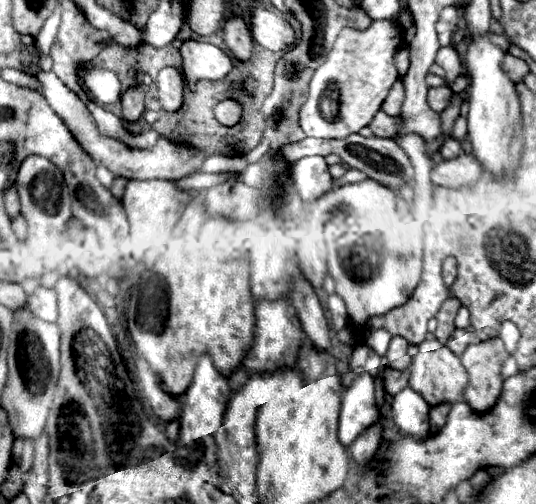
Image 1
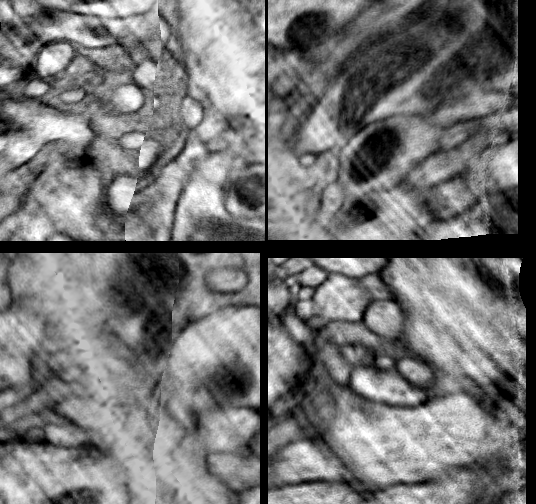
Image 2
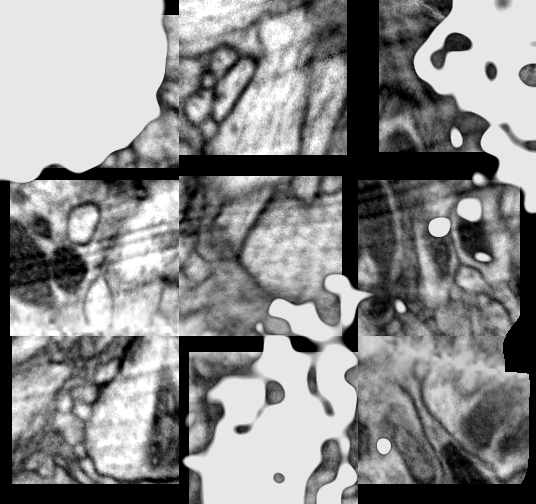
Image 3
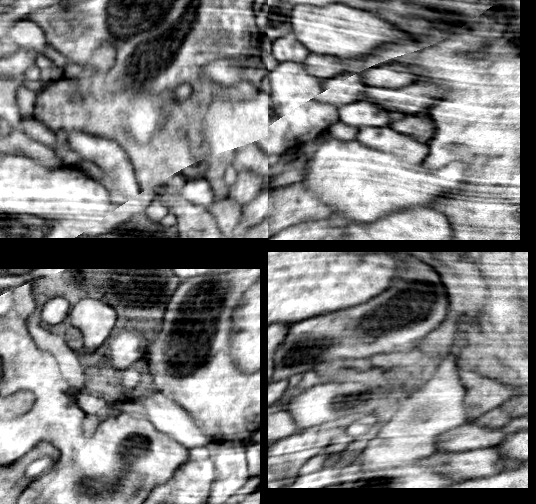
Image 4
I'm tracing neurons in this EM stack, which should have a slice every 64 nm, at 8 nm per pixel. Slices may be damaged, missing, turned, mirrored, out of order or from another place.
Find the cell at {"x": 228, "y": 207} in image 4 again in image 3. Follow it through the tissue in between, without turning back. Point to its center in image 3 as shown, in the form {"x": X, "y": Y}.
{"x": 194, "y": 298}

